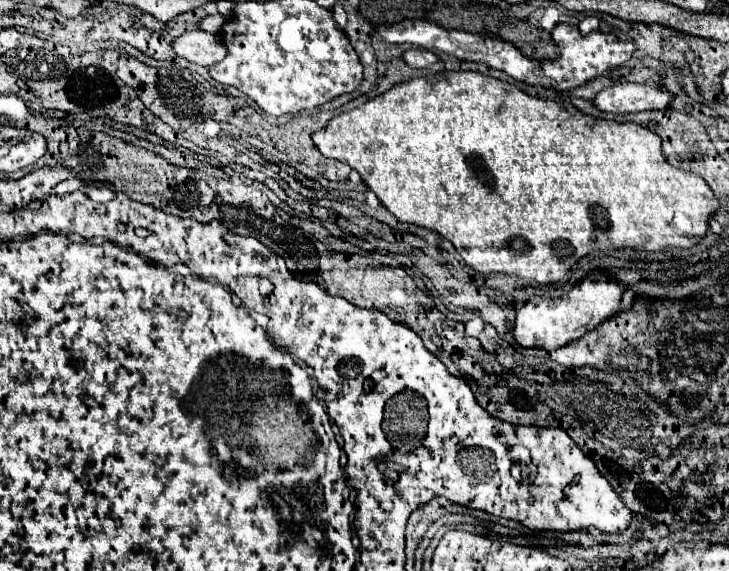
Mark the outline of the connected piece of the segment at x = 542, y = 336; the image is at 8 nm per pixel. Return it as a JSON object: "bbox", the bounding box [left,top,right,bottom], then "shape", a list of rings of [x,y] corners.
{"bbox":[514,279,622,351],"shape":[[[582,279],[568,295],[558,297],[558,299],[542,299],[536,297],[532,301],[526,301],[516,315],[516,327],[514,327],[514,339],[522,347],[540,347],[546,351],[554,351],[594,327],[598,327],[604,319],[612,317],[622,303],[622,283],[612,281],[612,279]]]}

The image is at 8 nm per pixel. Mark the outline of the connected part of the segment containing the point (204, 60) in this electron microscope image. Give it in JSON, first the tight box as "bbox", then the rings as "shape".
{"bbox":[174,31,226,67],"shape":[[[206,31],[184,33],[174,41],[174,51],[184,59],[204,67],[210,67],[214,61],[222,61],[222,57],[226,57],[226,45],[222,45],[214,33]]]}

